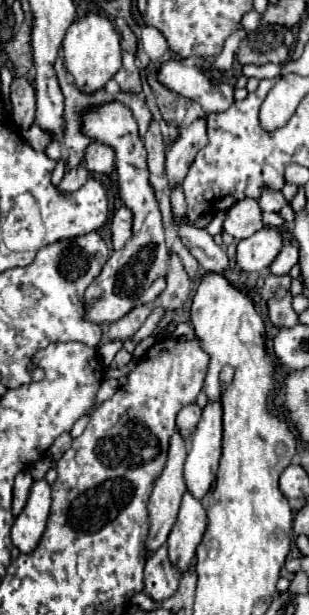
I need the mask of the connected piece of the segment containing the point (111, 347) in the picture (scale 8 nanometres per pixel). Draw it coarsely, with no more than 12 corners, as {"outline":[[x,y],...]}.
{"outline":[[103,341],[99,357],[109,367],[121,341]]}

